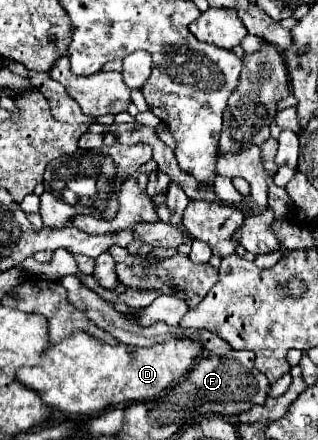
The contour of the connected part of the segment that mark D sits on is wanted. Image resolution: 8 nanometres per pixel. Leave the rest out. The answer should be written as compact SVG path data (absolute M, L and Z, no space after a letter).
M73 333L71 339L63 339L43 353L41 367L21 367L17 379L37 391L53 409L91 415L113 405L155 399L163 389L185 377L201 353L203 345L191 339L171 339L169 343L153 347L133 347L123 343L113 347L87 333Z

